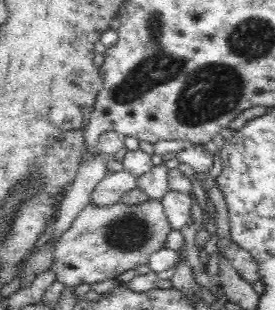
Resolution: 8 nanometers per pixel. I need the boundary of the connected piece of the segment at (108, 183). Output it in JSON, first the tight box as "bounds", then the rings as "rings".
{"bounds":[91,169,138,206],"rings":[[[126,169],[106,174],[104,180],[94,188],[91,203],[107,206],[119,201],[123,192],[138,187],[138,178],[138,175],[128,172]]]}

